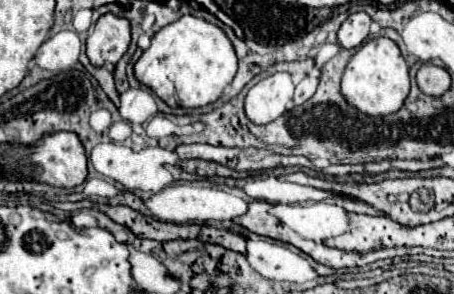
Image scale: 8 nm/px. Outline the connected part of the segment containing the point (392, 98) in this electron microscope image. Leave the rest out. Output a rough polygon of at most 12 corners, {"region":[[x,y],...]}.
{"region":[[387,37],[365,41],[341,93],[377,117],[409,95],[409,65]]}

